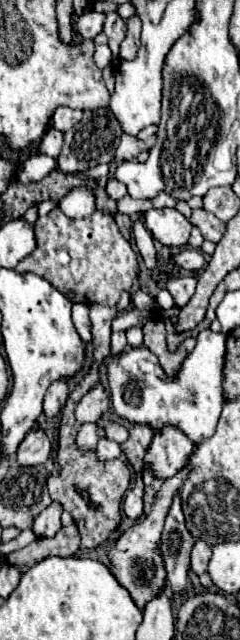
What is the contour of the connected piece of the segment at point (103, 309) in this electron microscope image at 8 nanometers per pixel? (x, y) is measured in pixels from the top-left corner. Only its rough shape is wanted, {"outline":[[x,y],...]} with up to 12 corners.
{"outline":[[91,306],[95,362],[111,356],[117,308]]}

